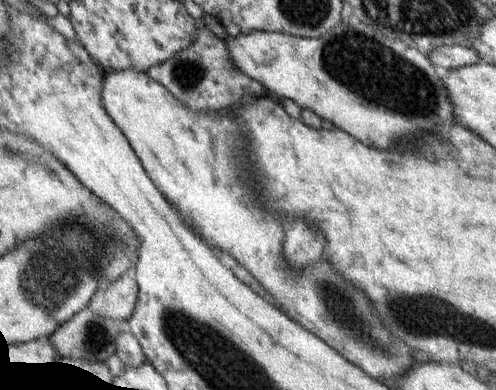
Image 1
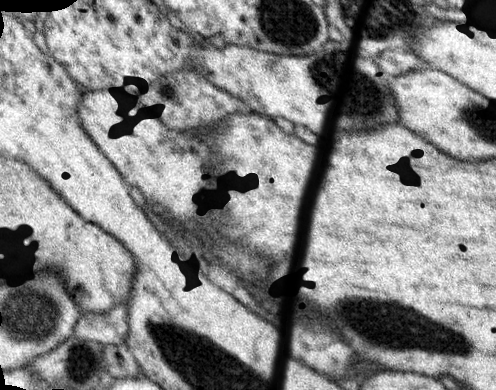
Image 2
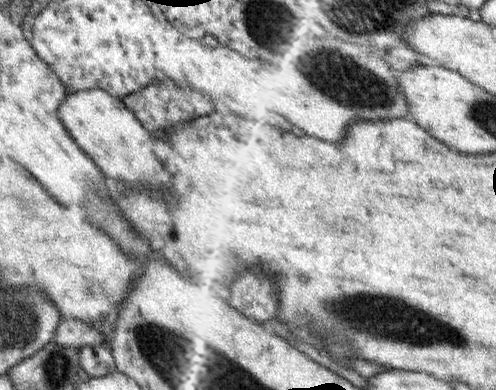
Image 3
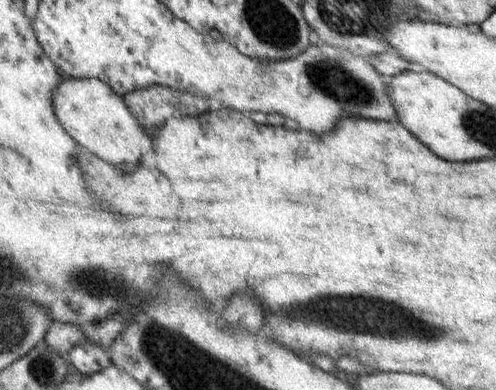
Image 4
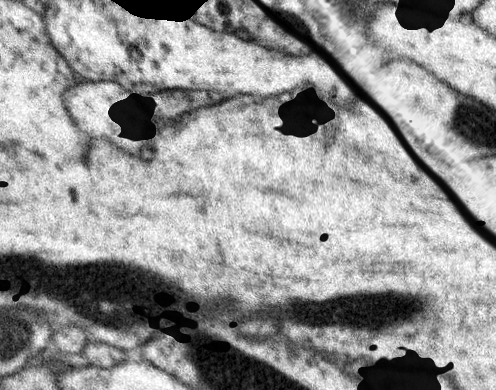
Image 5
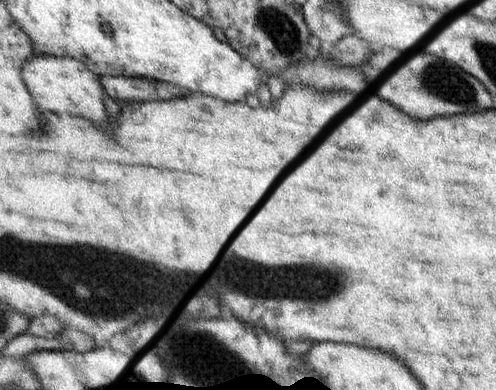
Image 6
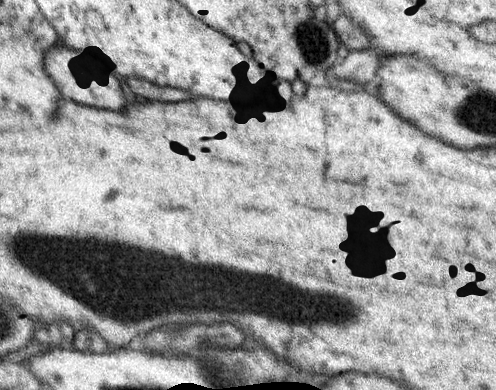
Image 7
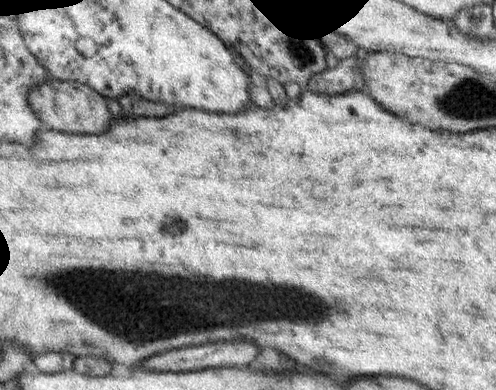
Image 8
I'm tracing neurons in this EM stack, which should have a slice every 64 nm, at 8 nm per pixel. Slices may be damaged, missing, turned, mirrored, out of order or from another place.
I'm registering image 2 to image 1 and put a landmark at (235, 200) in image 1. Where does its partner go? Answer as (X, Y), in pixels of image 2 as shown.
(227, 218)

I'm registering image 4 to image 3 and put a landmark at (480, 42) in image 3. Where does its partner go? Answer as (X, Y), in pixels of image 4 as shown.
(483, 54)

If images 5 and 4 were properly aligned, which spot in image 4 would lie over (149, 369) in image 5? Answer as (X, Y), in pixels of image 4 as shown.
(122, 373)

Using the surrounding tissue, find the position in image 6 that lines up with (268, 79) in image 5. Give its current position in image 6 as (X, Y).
(239, 82)

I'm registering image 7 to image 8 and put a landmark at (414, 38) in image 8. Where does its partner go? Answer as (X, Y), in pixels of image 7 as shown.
(423, 44)

